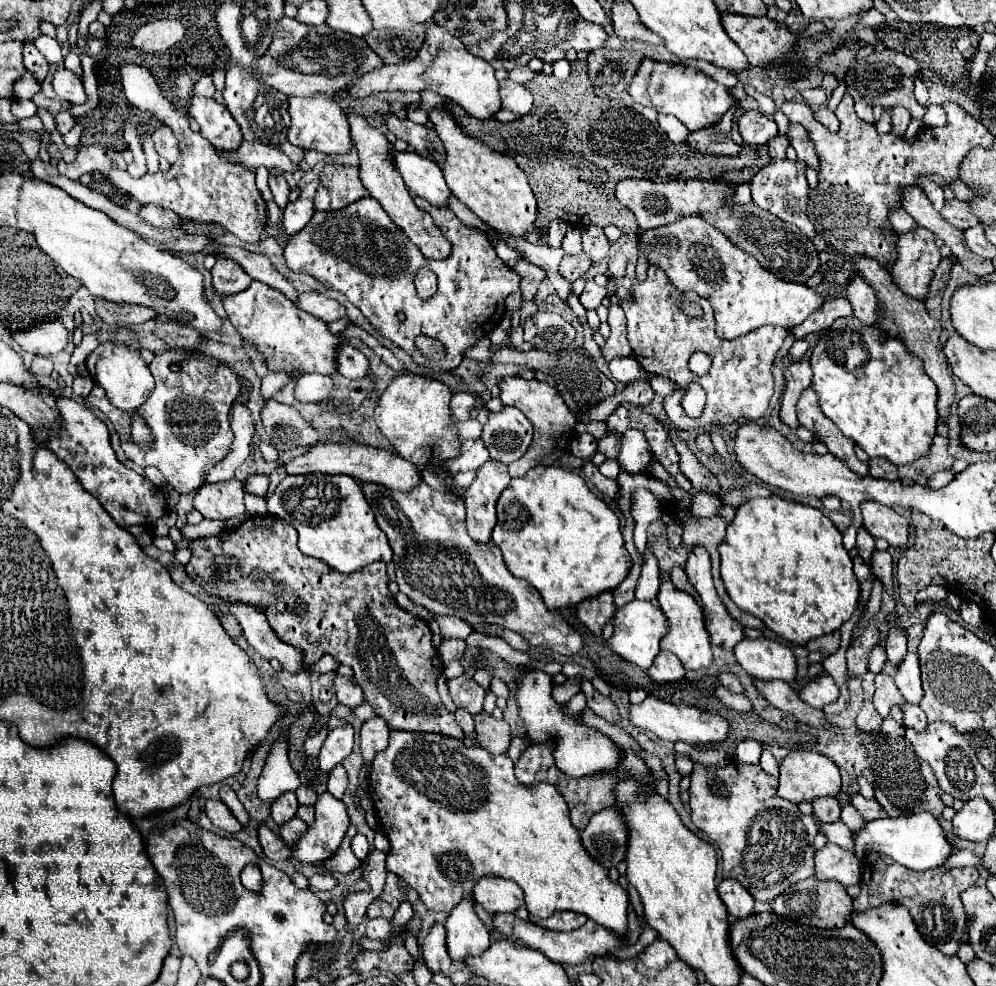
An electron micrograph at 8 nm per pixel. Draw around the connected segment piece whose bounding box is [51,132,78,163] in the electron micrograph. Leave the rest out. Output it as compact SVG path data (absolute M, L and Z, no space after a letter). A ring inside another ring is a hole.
M57 132L55 133L54 136L51 135L51 138L53 140L54 143L56 143L56 145L58 146L63 160L66 163L72 163L72 161L74 161L74 159L76 158L76 155L78 154L77 150L75 147L67 147L61 137L61 135ZM56 138L56 140L53 139Z

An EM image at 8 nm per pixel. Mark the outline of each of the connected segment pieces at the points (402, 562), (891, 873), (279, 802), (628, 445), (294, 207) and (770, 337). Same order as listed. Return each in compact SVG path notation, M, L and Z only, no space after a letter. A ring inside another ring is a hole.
M424 481L406 493L392 491L374 483L364 483L364 495L370 507L374 509L378 527L386 533L390 547L394 551L398 587L414 603L424 605L426 609L438 615L460 617L470 625L478 625L478 623L500 625L504 629L520 633L530 643L530 647L550 647L552 651L562 655L574 655L582 649L580 633L574 631L558 611L546 611L546 605L542 603L538 591L534 591L534 587L530 587L526 581L514 577L508 571L502 559L502 551L498 551L498 547L492 541L478 543L470 539L466 531L466 511L462 499L450 493L436 491Z
M870 851L866 859L862 859L862 893L854 899L854 911L862 913L866 909L878 907L882 903L896 903L904 905L910 915L914 925L918 927L920 935L936 949L940 949L944 955L956 955L958 947L968 941L968 931L966 931L966 913L960 901L960 893L966 891L968 887L976 885L978 881L978 869L976 867L964 867L964 869L946 869L946 867L936 867L928 871L910 871L892 859L886 859L886 855L878 855L876 851ZM936 905L942 907L942 915L934 913L936 929L926 931L922 923L922 909L930 907L936 911Z
M286 791L282 793L274 803L272 803L272 819L276 825L282 825L286 821L290 821L292 817L296 817L298 811L298 799L294 791Z
M626 431L622 435L622 447L618 453L618 463L628 473L642 473L646 471L652 455L648 453L648 443L640 431Z
M296 199L294 203L288 203L284 209L284 229L288 231L288 235L298 233L300 229L306 227L308 219L314 215L314 201L312 199Z
M652 267L644 281L634 281L630 289L632 299L620 301L620 307L626 313L628 321L628 341L632 347L632 355L640 363L640 367L648 375L658 375L670 379L676 387L686 387L690 381L700 383L706 389L708 401L700 419L690 419L680 407L682 391L674 391L664 397L664 409L672 427L678 429L700 429L704 425L728 425L738 423L734 419L760 419L766 413L768 401L774 389L772 363L774 355L780 349L784 337L788 335L782 327L768 327L768 335L742 335L738 339L720 339L714 331L714 311L708 299L696 293L682 293L674 289L670 279L664 275L664 269ZM672 301L672 303L670 303ZM678 301L698 301L704 307L702 319L690 319L678 309ZM704 351L712 357L710 373L704 377L694 375L688 369L688 359L692 353Z

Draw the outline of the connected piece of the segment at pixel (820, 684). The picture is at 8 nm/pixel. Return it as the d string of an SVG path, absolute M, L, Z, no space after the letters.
M824 675L824 677L808 683L800 691L800 699L804 699L808 705L812 705L816 709L822 709L828 703L834 703L838 699L838 695L840 695L840 691L830 675Z

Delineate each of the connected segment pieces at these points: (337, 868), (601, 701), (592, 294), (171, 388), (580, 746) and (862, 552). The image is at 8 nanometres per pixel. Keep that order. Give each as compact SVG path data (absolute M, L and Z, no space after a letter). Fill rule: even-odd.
M350 825L350 831L346 833L346 837L342 840L338 851L318 867L324 867L324 869L328 869L332 873L344 873L344 875L358 869L361 866L361 861L351 849L351 841L354 835L356 835L356 827Z
M582 679L582 683L580 683L580 691L586 695L586 703L588 703L588 707L590 707L596 715L604 717L604 719L610 721L610 723L618 723L620 717L618 717L618 709L616 709L616 705L612 703L612 699L600 695L600 693L594 689L592 681Z
M588 279L586 281L586 287L584 287L584 293L580 295L580 303L586 307L586 309L596 309L602 299L606 297L606 289L604 287L598 287L594 283L594 279Z
M168 349L155 355L148 366L156 379L156 387L148 401L136 411L152 429L154 441L148 449L142 449L130 437L132 413L112 407L98 383L94 383L94 389L86 397L90 405L98 407L114 423L126 457L140 467L158 467L178 493L192 493L192 489L196 491L202 485L204 475L228 455L234 439L228 425L228 411L234 399L240 395L240 377L228 365L198 351L192 355L188 353L190 351L182 353L180 349ZM176 359L180 359L180 371L174 373L170 363Z
M528 671L520 677L516 685L516 701L520 707L520 717L524 719L526 733L532 743L544 743L546 739L556 737L556 751L554 759L560 771L564 771L570 777L586 777L594 773L614 773L618 767L618 761L622 753L618 753L616 743L608 739L604 733L580 725L578 717L566 717L564 705L558 705L552 699L552 677L546 675L544 671Z
M862 525L857 531L856 548L859 551L859 556L871 567L871 556L875 549L875 541Z

